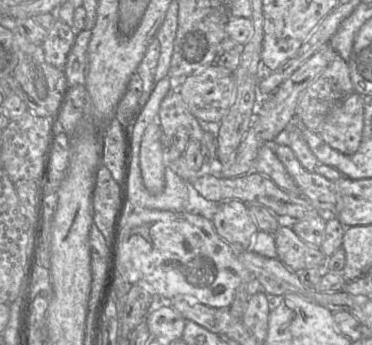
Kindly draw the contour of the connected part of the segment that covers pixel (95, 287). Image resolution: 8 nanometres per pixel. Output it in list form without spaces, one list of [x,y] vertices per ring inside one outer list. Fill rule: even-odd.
[[[92,224],[89,232],[89,245],[91,252],[91,271],[92,271],[92,284],[91,284],[91,293],[88,303],[88,311],[99,310],[100,302],[104,290],[106,288],[108,277],[109,277],[109,259],[110,259],[110,251],[109,251],[109,240],[106,241],[104,235],[98,229],[95,224]]]

